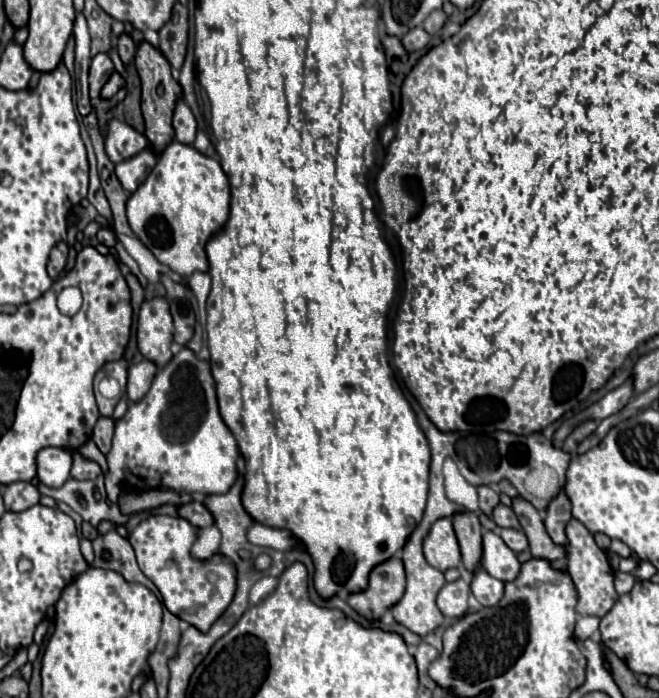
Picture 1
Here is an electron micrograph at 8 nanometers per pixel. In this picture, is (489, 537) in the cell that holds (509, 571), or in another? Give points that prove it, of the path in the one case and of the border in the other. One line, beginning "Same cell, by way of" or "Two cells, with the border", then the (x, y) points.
Same cell, by way of (500, 575)

